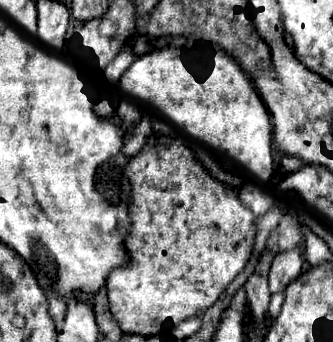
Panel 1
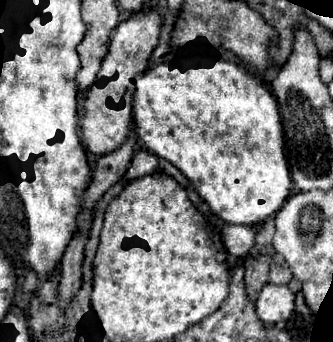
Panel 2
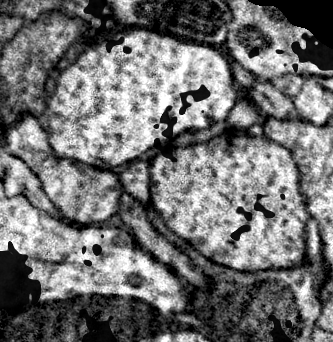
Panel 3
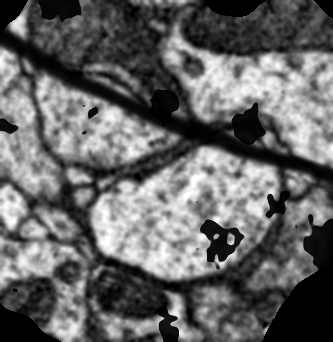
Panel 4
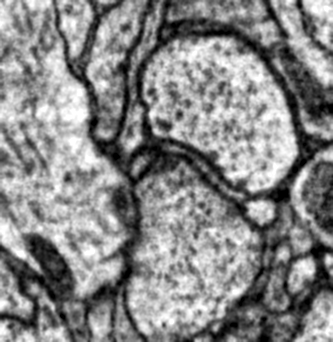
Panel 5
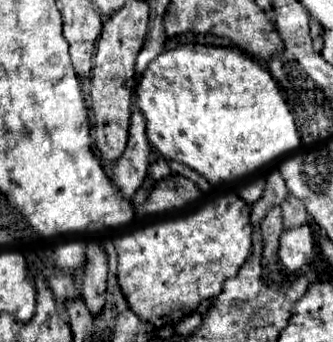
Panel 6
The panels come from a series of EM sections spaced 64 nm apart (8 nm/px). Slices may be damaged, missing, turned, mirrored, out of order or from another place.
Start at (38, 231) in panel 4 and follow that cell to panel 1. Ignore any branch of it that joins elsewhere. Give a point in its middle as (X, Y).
(290, 229)

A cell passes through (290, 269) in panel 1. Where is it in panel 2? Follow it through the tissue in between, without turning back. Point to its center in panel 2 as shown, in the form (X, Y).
(276, 303)

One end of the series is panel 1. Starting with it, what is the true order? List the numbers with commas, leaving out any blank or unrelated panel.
1, 5, 6, 2, 3, 4

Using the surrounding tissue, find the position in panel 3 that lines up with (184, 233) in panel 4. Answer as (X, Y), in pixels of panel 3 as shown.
(135, 83)

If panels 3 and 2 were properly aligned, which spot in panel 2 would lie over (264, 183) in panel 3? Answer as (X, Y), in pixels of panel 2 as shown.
(182, 282)

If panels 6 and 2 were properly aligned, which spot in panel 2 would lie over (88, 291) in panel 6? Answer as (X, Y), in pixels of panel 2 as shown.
(59, 307)

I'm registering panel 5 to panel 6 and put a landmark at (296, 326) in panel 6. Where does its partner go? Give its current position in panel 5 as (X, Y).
(301, 339)

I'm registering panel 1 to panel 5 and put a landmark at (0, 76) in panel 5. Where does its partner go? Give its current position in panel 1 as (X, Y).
(0, 46)

